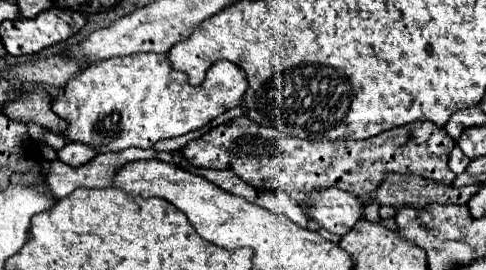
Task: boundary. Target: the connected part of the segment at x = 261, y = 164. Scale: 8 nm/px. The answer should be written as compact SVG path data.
M246 115L232 119L224 125L214 127L210 133L202 135L200 139L190 141L186 147L182 147L182 155L194 165L194 167L208 167L208 169L230 169L238 177L242 177L246 183L254 185L256 189L280 189L290 199L306 207L308 197L312 191L322 191L328 187L338 187L344 191L350 191L360 197L368 197L388 173L404 173L404 175L422 175L426 179L434 179L438 183L452 185L456 175L448 169L448 155L454 149L454 139L446 135L444 127L438 127L430 121L414 121L406 127L396 127L394 131L384 131L382 135L376 135L374 139L366 141L302 141L288 137L280 133L274 127L262 127L248 119Z

